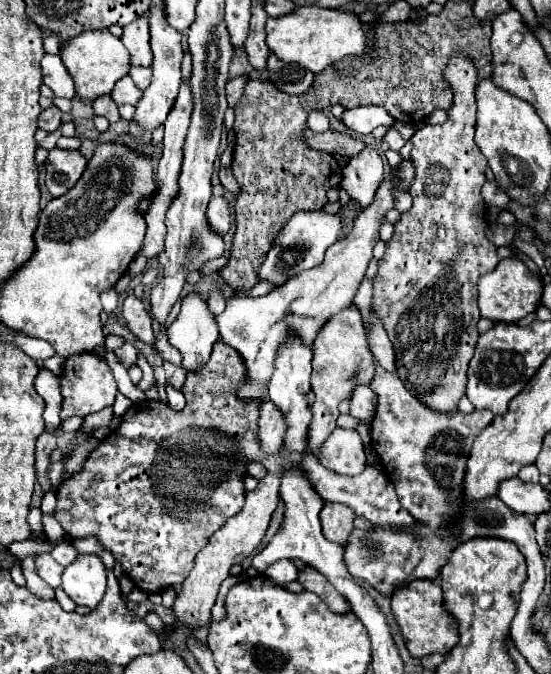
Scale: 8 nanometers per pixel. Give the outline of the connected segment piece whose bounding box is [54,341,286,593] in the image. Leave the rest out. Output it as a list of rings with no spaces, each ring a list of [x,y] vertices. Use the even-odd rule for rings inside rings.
[[[216,341],[214,351],[200,369],[186,375],[182,393],[186,407],[174,411],[164,401],[140,401],[124,417],[120,427],[110,433],[86,459],[80,473],[70,475],[58,487],[58,503],[54,517],[62,529],[74,537],[98,537],[100,545],[108,549],[114,559],[124,567],[134,585],[146,593],[156,593],[170,585],[182,583],[198,551],[208,543],[212,533],[220,529],[226,519],[244,507],[244,477],[250,459],[262,465],[276,465],[276,475],[284,475],[284,449],[278,453],[264,453],[258,439],[260,401],[240,399],[236,393],[246,383],[246,365],[240,353],[224,341]],[[192,423],[228,423],[228,433],[220,429],[192,427]]]

